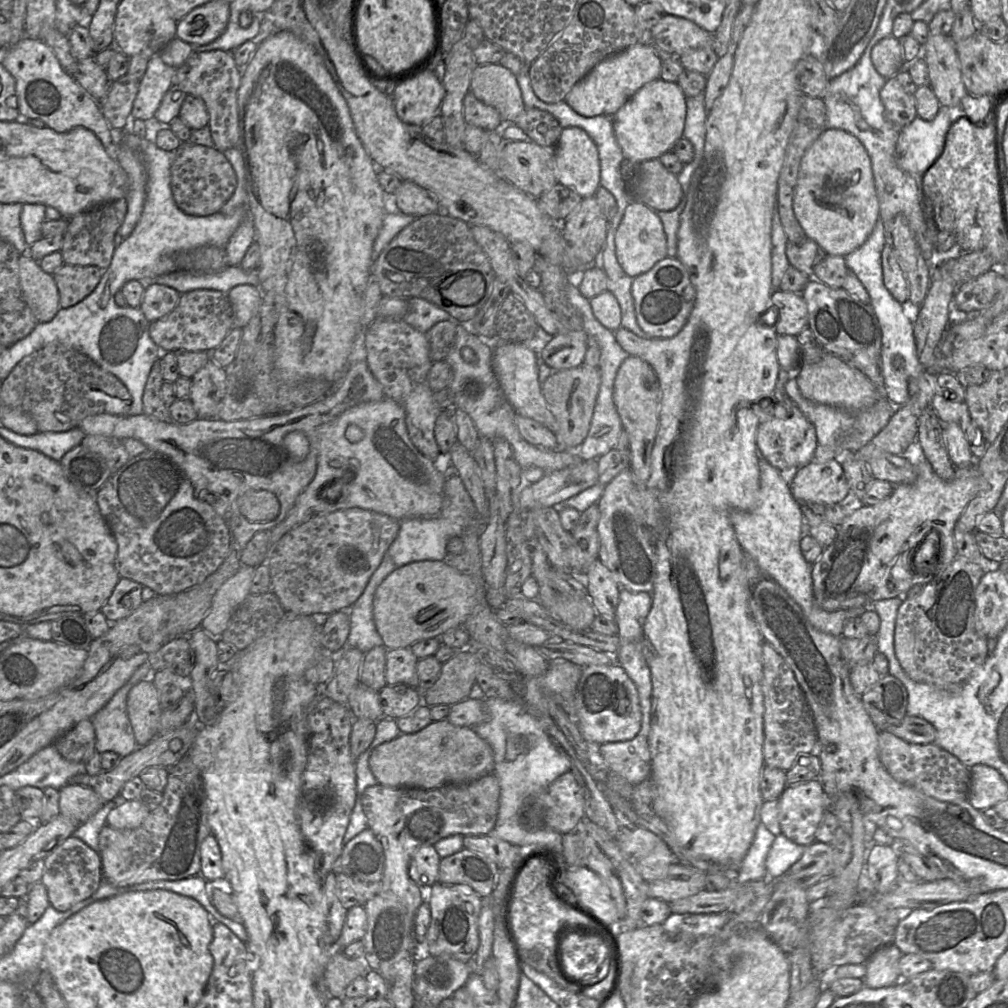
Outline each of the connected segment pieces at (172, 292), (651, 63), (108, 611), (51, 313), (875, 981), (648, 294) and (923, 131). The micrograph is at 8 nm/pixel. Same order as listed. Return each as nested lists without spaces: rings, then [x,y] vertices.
[[[151,280],[145,283],[145,290],[139,308],[146,319],[153,322],[171,312],[179,297],[180,293],[175,289],[154,283]]]
[[[635,44],[599,62],[582,80],[573,86],[565,102],[585,117],[613,116],[645,84],[659,79],[661,60],[647,45]]]
[[[120,577],[111,596],[101,609],[110,624],[128,617],[141,605],[142,588],[140,583]]]
[[[25,251],[20,255],[18,264],[22,298],[39,323],[51,321],[60,309],[59,293],[53,276],[42,270],[39,262],[29,255],[29,251]]]
[[[893,943],[879,948],[865,963],[863,985],[878,989],[898,983],[902,979],[898,967],[902,955],[900,949]]]
[[[666,256],[650,270],[635,277],[631,286],[637,322],[652,339],[675,336],[685,325],[695,300],[689,274],[677,257]]]
[[[940,107],[931,121],[917,115],[900,131],[895,151],[897,165],[906,172],[922,176],[942,154],[952,123],[963,115],[963,110],[949,107]]]

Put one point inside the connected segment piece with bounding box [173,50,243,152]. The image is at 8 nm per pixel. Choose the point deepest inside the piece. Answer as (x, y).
(213, 76)

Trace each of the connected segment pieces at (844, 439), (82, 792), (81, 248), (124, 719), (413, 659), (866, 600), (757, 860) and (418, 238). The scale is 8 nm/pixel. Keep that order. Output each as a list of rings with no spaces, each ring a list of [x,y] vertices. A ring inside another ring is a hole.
[[[798,369],[791,373],[791,378],[785,384],[785,391],[797,405],[806,418],[814,425],[818,446],[822,452],[832,452],[835,458],[846,452],[856,452],[870,442],[890,421],[902,405],[894,405],[886,396],[881,395],[878,401],[866,410],[849,413],[845,410],[818,404],[804,398],[798,388]]]
[[[65,785],[60,790],[60,815],[78,824],[87,822],[105,803],[91,787]]]
[[[122,198],[71,217],[60,250],[63,262],[69,265],[95,266],[106,269],[115,251],[115,235],[126,213],[127,203],[125,198]]]
[[[146,661],[138,667],[110,701],[92,717],[96,734],[95,749],[98,753],[112,751],[123,758],[138,748],[127,713],[127,698],[131,688],[149,678],[151,673],[152,668]]]
[[[409,647],[387,650],[385,664],[386,685],[401,685],[401,687],[416,689],[418,686],[417,661],[418,658]]]
[[[921,448],[919,458],[911,456],[909,461],[916,468],[916,480],[911,484],[894,485],[893,493],[882,502],[863,505],[848,515],[837,527],[835,540],[812,565],[813,596],[824,610],[871,607],[879,600],[902,597],[913,586],[930,583],[957,557],[953,532],[966,506],[979,490],[980,474],[975,462],[955,468],[953,479],[946,481],[933,471]],[[922,525],[935,529],[928,530],[926,537],[918,541],[918,546],[911,549],[910,564],[915,568],[923,561],[932,561],[932,565],[916,577],[896,579],[892,575],[894,562],[911,534]],[[925,572],[932,576],[925,576]]]
[[[764,824],[757,827],[754,840],[736,873],[740,882],[749,882],[768,878],[766,858],[775,839]]]
[[[440,209],[437,213],[417,217],[401,230],[371,264],[371,276],[379,284],[383,296],[418,297],[446,311],[451,319],[465,324],[472,320],[489,298],[495,275],[490,262],[475,241],[469,224],[453,218]],[[471,270],[480,273],[485,282],[481,299],[471,306],[457,306],[444,298],[441,283],[452,274]]]

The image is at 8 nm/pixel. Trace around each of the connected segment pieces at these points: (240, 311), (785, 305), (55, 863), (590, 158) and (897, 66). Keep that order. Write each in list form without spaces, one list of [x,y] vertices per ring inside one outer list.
[[[241,284],[233,287],[226,295],[233,312],[234,327],[242,329],[258,311],[262,292],[258,286]]]
[[[774,290],[766,314],[777,335],[797,336],[808,326],[807,304],[801,293]]]
[[[68,837],[44,859],[44,862],[45,868],[40,882],[47,889],[50,905],[57,911],[67,911],[89,898],[102,882],[100,855],[77,837]]]
[[[579,127],[565,128],[553,153],[558,183],[572,188],[582,199],[594,196],[600,186],[600,162],[591,137]]]
[[[894,36],[877,43],[871,57],[876,71],[886,79],[893,77],[906,66],[901,41]]]

